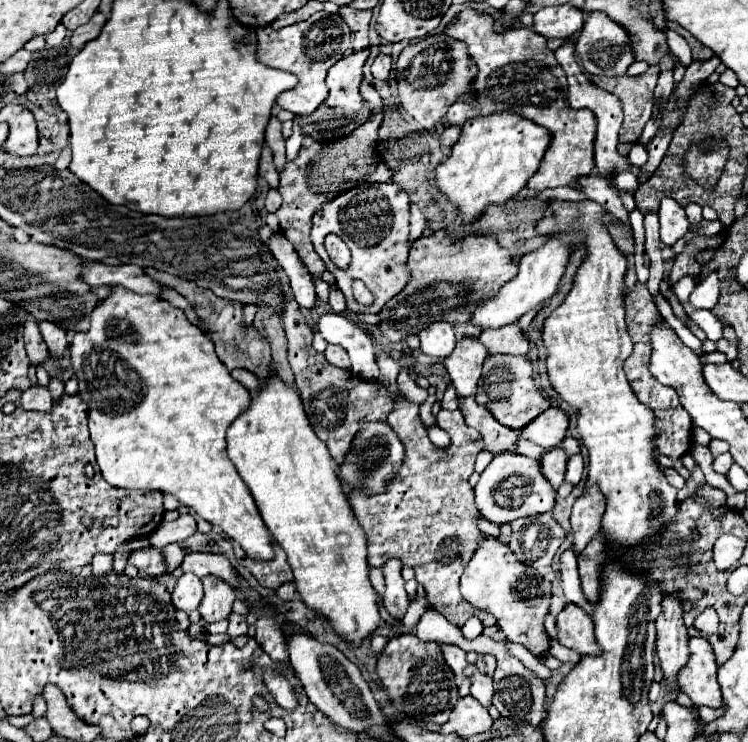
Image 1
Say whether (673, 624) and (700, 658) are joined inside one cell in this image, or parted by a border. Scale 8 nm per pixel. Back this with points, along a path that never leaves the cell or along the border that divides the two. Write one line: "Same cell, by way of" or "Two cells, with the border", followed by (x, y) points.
Two cells, with the border (678, 690), (676, 676), (685, 666), (685, 663), (688, 663), (690, 655), (688, 640), (690, 637)

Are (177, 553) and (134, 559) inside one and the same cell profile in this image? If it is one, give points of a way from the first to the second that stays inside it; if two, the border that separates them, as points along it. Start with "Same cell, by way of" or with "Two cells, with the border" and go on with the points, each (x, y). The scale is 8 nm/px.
Two cells, with the border (160, 550), (166, 565), (167, 573)

